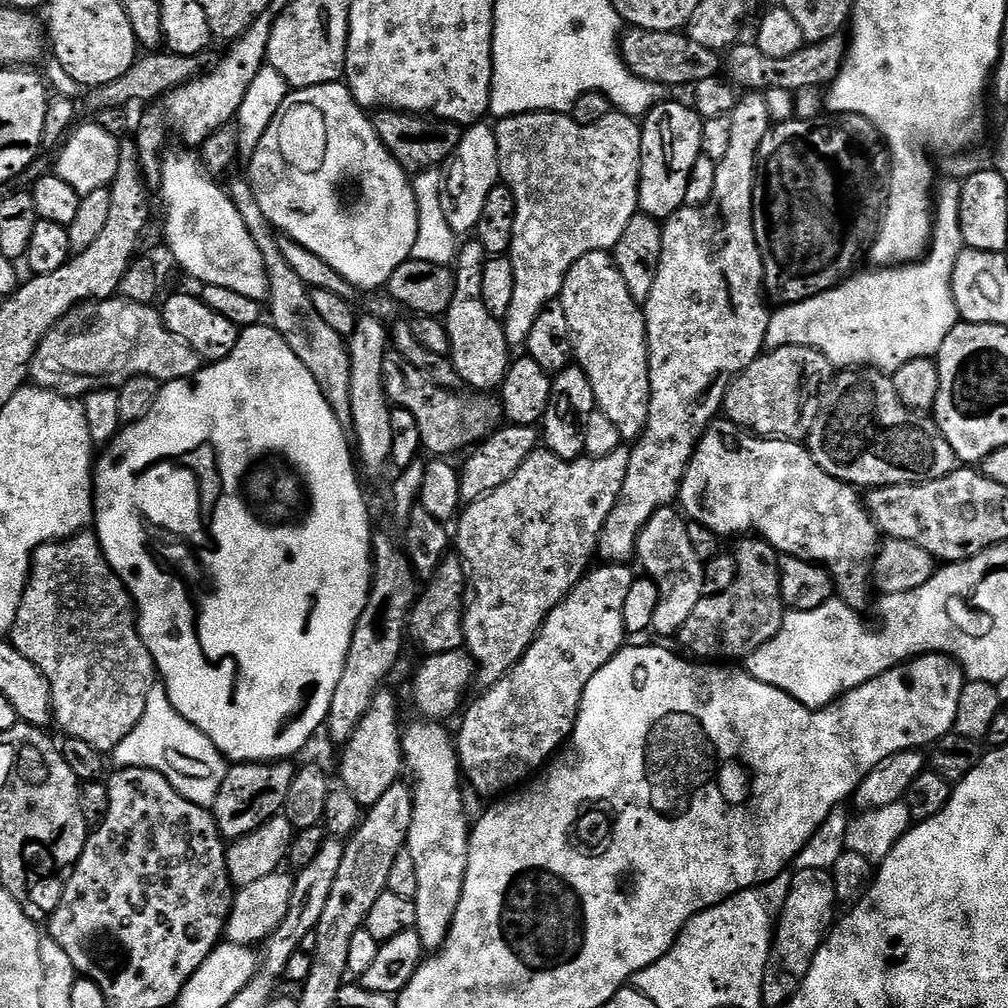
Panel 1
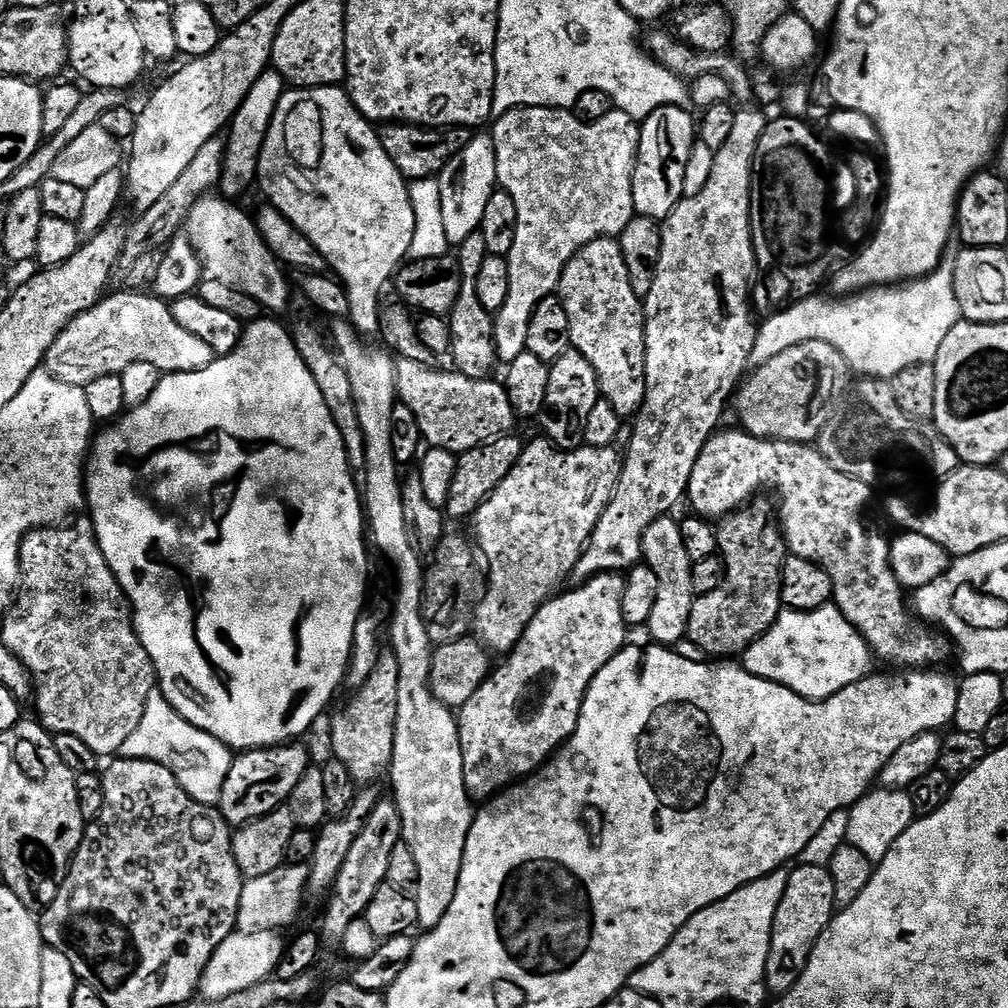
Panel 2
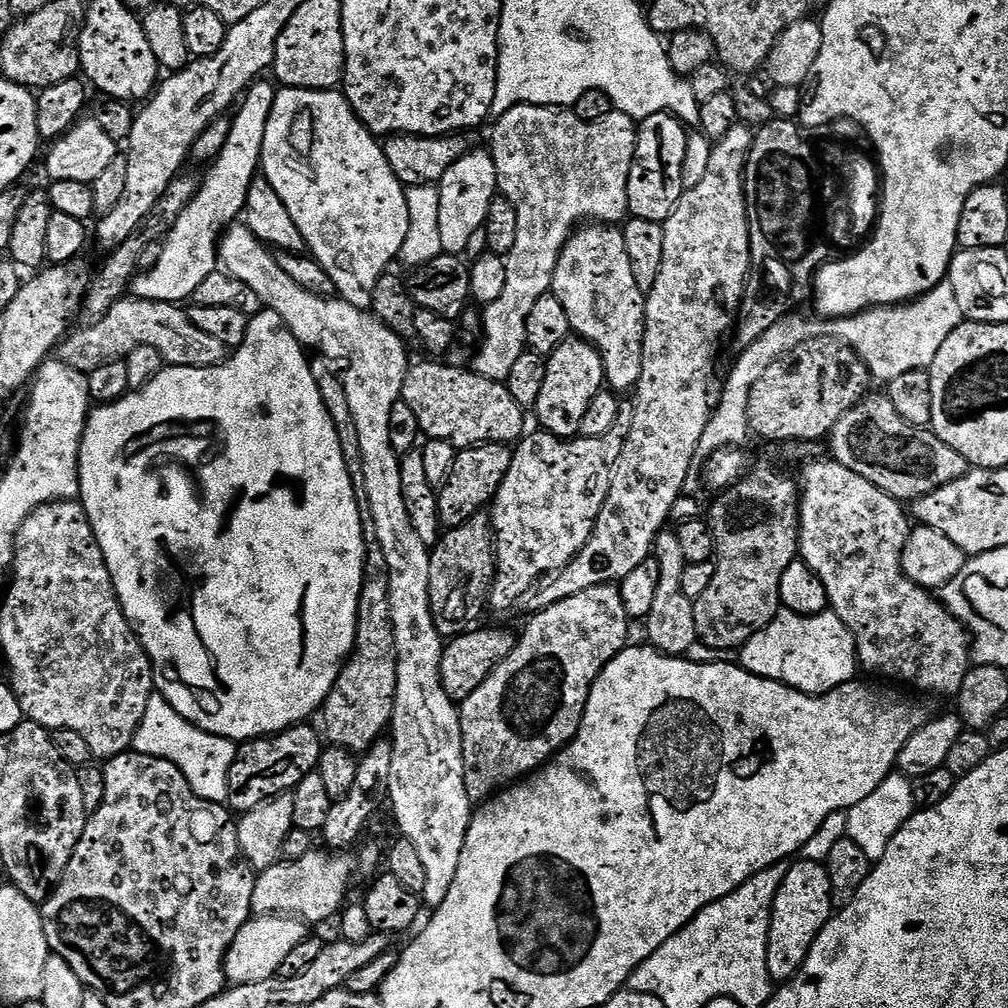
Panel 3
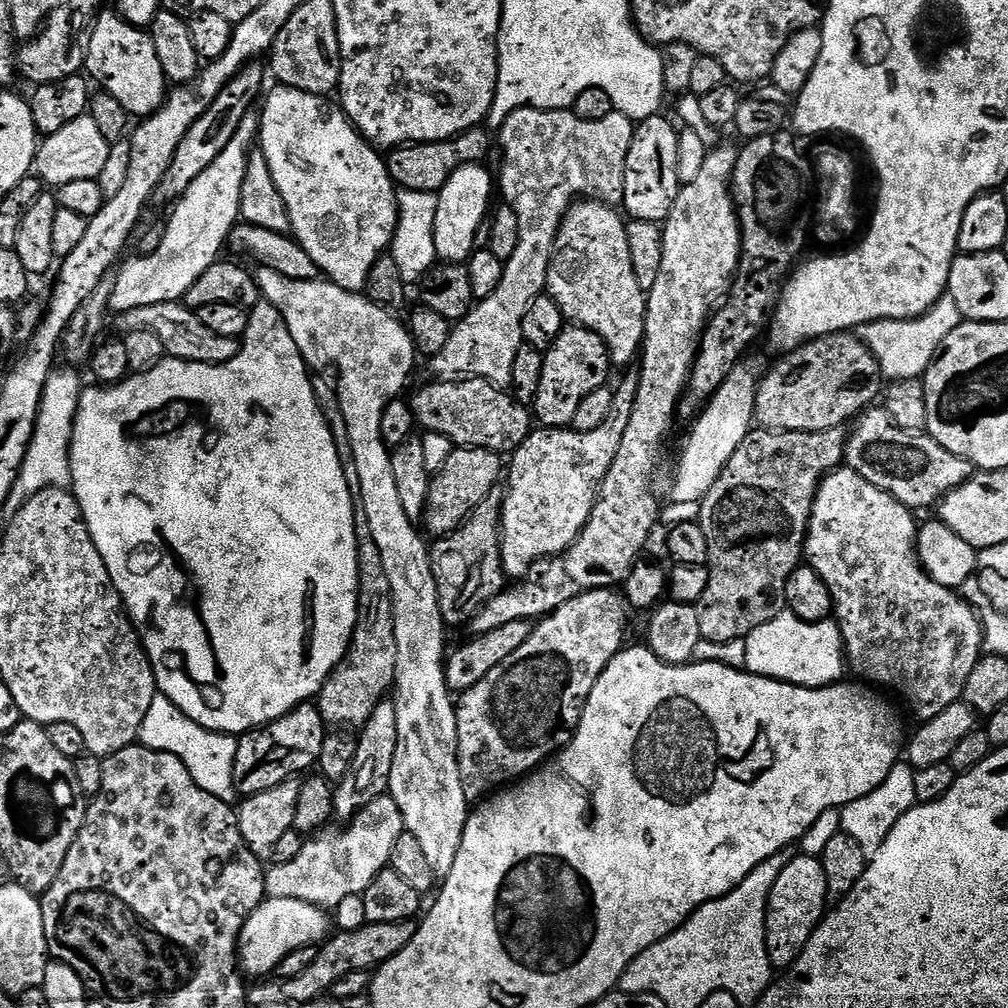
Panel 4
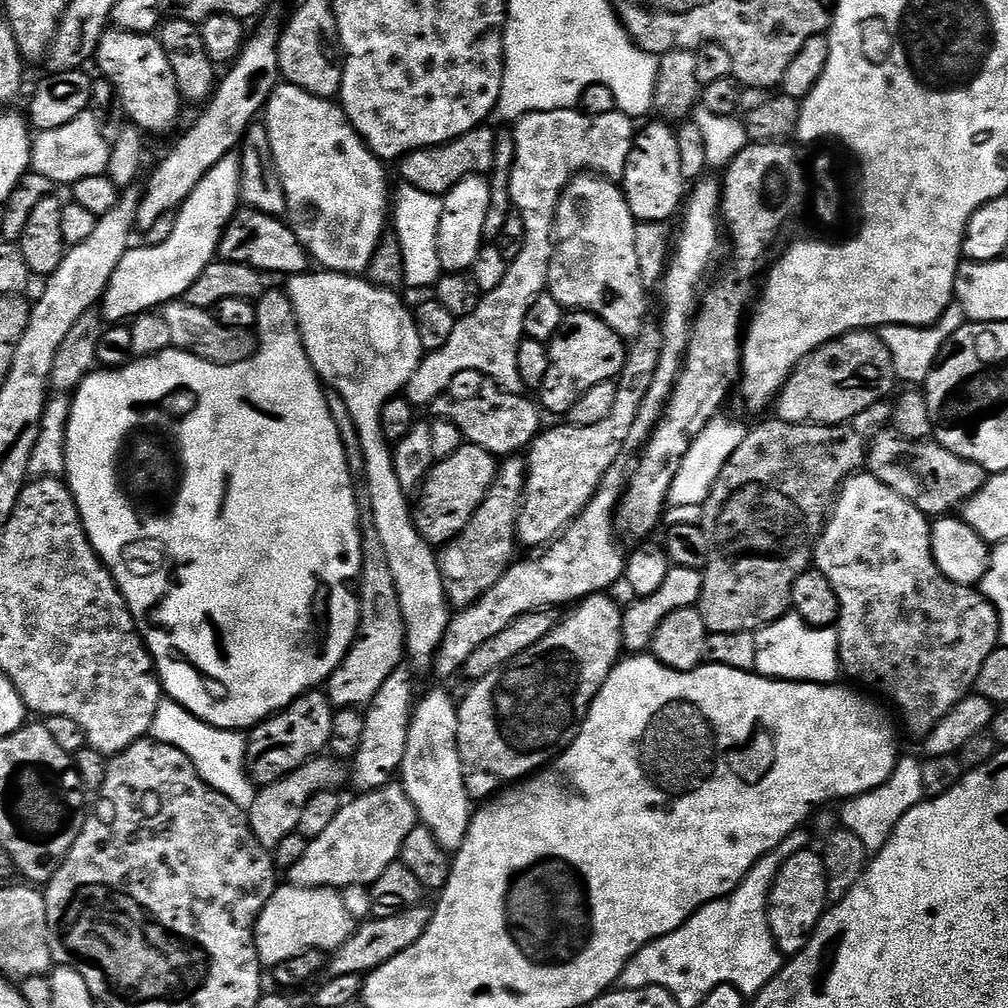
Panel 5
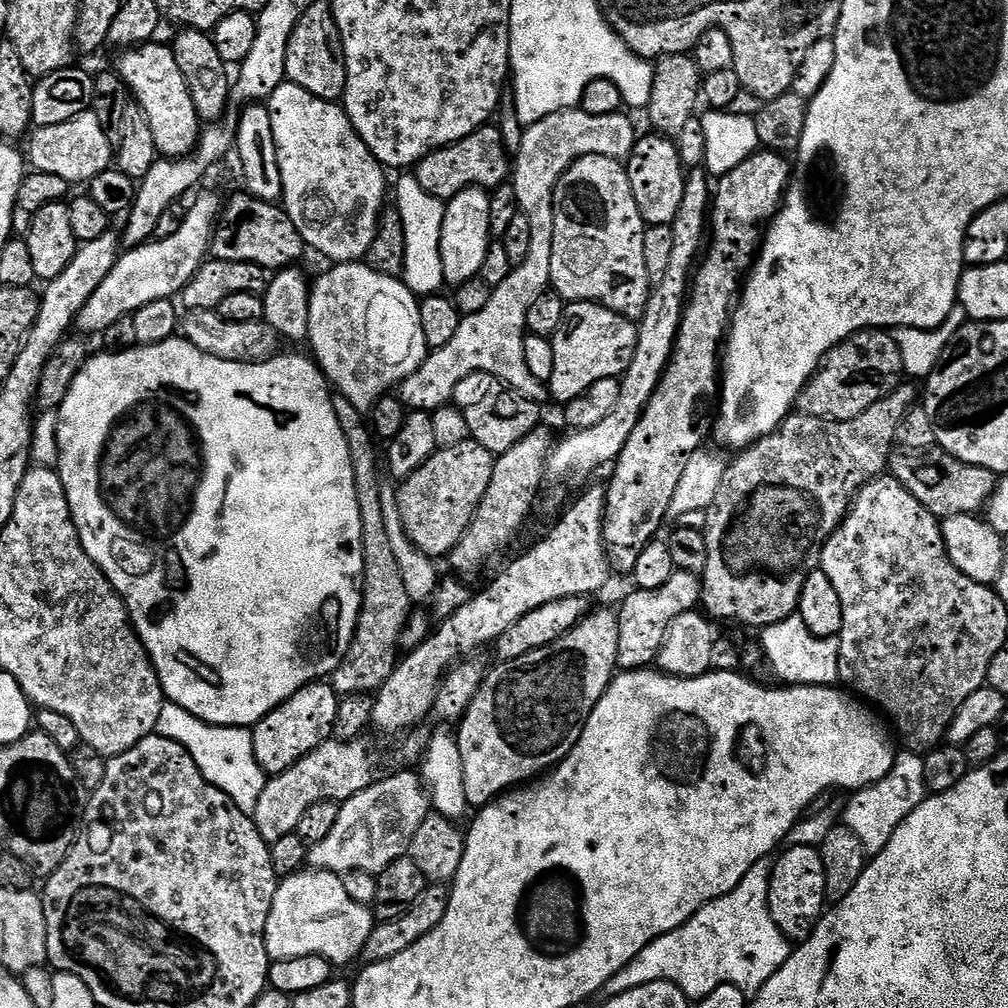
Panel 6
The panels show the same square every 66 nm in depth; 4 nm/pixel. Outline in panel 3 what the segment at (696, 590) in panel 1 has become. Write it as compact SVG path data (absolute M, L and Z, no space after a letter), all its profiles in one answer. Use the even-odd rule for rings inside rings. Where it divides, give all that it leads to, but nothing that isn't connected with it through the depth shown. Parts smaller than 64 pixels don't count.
M665 530L656 537L654 558L660 567L658 595L654 598L654 606L646 618L648 624L647 643L657 652L665 656L683 657L692 647L697 647L698 637L694 622L694 600L682 590L682 574L686 567L682 554L682 542L678 542L675 531Z

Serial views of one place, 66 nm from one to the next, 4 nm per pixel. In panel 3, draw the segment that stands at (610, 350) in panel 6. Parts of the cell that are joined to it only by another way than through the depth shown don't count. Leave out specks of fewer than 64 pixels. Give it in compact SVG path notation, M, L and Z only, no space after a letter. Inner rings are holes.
M570 338L558 346L546 358L546 382L542 382L542 394L534 409L536 420L543 431L560 440L580 436L580 423L586 415L586 406L605 387L604 367L600 351L586 340Z

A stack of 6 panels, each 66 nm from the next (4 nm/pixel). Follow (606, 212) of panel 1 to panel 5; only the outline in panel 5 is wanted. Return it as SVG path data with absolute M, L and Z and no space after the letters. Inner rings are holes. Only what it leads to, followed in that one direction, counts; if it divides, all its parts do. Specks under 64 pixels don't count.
M559 108L549 112L527 112L522 119L515 121L513 138L517 144L517 153L514 154L513 170L510 174L510 194L512 207L519 212L522 222L526 226L522 254L514 258L506 270L506 278L502 278L502 286L493 292L487 293L481 299L478 310L466 318L457 320L454 334L450 334L450 342L442 346L442 350L430 352L421 360L418 370L404 387L403 395L414 406L432 404L452 384L452 379L459 372L481 372L484 376L493 376L499 387L505 392L517 394L525 391L524 383L518 374L518 346L525 339L524 319L526 310L530 310L530 302L534 298L545 295L548 287L548 267L552 261L554 247L554 229L556 226L556 207L565 186L572 177L581 175L585 170L597 176L609 178L623 177L626 170L626 158L630 158L632 138L634 135L633 117L619 110L610 114L585 116L583 111L571 108Z

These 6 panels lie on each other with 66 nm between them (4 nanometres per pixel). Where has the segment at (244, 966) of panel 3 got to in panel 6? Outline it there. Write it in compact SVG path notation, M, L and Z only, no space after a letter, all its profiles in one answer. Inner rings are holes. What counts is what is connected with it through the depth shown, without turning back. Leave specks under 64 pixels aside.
M301 870L277 883L274 902L264 927L264 945L272 960L321 956L333 966L348 964L363 953L374 927L374 912L346 894L343 879L335 872Z

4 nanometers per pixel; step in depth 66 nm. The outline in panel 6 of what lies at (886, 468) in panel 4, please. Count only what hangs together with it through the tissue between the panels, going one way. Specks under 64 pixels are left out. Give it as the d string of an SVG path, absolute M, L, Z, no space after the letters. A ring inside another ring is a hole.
M943 450L900 455L904 456L891 457L891 479L897 480L931 516L937 518L979 513L979 508L981 511L987 505L998 483L997 473L982 466L964 464Z

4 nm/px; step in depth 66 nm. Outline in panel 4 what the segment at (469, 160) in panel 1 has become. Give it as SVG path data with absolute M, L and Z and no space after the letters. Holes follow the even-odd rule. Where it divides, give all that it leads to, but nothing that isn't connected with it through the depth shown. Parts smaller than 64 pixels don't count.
M483 163L467 164L444 183L438 195L438 214L434 214L434 246L437 261L445 264L464 264L477 251L475 234L482 222L489 219L488 203L494 196L494 176Z

